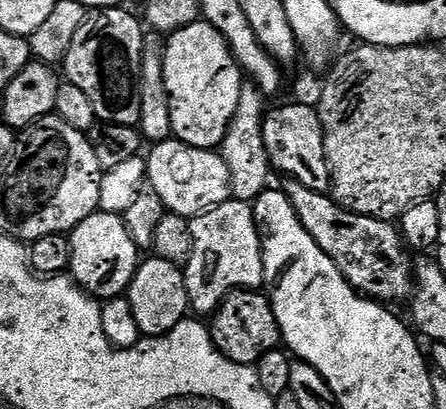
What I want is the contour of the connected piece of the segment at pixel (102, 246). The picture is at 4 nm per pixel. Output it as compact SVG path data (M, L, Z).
M98 212L87 216L68 235L70 260L68 269L78 286L97 300L122 297L128 291L139 265L139 249L132 239L124 217Z

